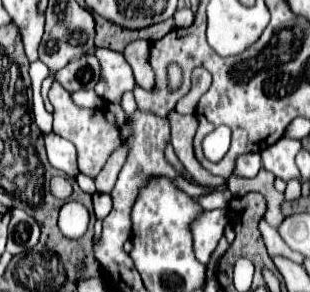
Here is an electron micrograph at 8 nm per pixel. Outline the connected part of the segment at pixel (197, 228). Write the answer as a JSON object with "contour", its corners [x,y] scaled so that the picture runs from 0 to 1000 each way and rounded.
{"contour":[[[687,716],[687,723],[655,723],[610,771],[623,805],[623,866],[635,894],[648,894],[655,908],[674,901],[674,880],[694,860],[706,818],[719,812],[719,784],[732,764],[739,764],[732,716]]]}

